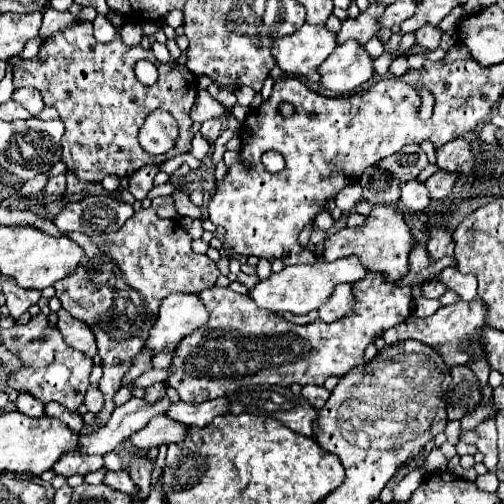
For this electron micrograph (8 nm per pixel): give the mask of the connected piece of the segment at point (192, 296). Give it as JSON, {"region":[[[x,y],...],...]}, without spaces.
{"region":[[[175,293],[163,299],[157,315],[157,323],[149,333],[145,343],[147,349],[155,353],[175,351],[177,343],[193,333],[197,327],[203,327],[209,321],[209,311],[205,309],[197,293]]]}

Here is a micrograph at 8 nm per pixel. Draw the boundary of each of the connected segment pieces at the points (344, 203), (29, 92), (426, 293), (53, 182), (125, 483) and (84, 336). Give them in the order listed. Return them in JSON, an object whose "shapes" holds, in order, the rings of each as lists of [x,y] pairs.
{"shapes":[[[[359,183],[346,185],[336,195],[336,206],[343,212],[348,212],[362,200],[362,187]]],[[[31,87],[17,89],[17,91],[13,93],[13,101],[21,103],[23,107],[27,107],[27,109],[31,111],[31,115],[37,115],[39,111],[45,109],[45,103],[43,103],[43,99],[41,99],[41,93],[35,91],[35,89],[31,89]]],[[[429,281],[429,283],[423,285],[423,297],[435,297],[435,299],[439,299],[445,291],[447,291],[447,287],[443,283],[437,283],[437,281]]],[[[61,173],[61,175],[49,177],[49,181],[47,181],[47,185],[45,185],[45,193],[55,193],[55,195],[59,195],[59,193],[63,193],[63,191],[65,191],[65,175]]],[[[123,469],[123,471],[117,471],[117,473],[113,473],[113,471],[107,471],[107,475],[105,475],[105,479],[103,479],[103,483],[105,485],[109,485],[109,487],[113,487],[113,489],[119,489],[119,491],[125,491],[125,493],[129,493],[131,497],[135,497],[137,495],[137,485],[133,483],[133,479],[129,477],[129,473]]],[[[59,309],[57,327],[61,327],[61,333],[65,333],[65,341],[71,347],[77,347],[79,351],[83,351],[85,355],[91,355],[91,357],[97,355],[97,341],[87,323],[83,323],[81,319],[75,319],[69,311]]]]}

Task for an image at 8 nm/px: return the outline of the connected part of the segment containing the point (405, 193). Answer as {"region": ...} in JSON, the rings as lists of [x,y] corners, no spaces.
{"region":[[[409,181],[409,183],[403,183],[401,185],[401,203],[407,207],[407,209],[413,209],[413,211],[423,211],[429,207],[431,199],[429,199],[429,191],[425,187],[423,181]]]}

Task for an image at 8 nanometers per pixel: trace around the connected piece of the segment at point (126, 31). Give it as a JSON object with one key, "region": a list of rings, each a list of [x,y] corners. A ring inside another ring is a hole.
{"region":[[[129,21],[129,23],[125,23],[121,29],[119,29],[119,35],[121,35],[121,39],[123,39],[123,43],[125,45],[139,45],[139,41],[141,41],[141,37],[143,37],[143,33],[141,33],[141,23],[135,23],[135,21]]]}

